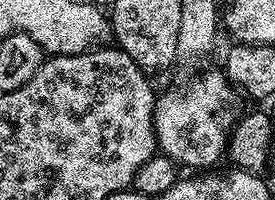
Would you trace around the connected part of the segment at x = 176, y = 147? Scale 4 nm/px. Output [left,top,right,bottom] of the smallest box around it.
[153,69,239,172]

